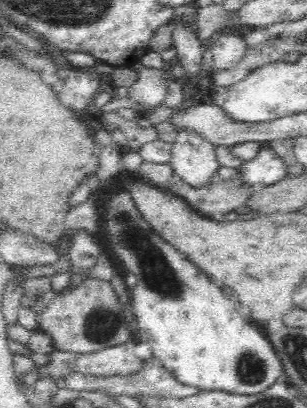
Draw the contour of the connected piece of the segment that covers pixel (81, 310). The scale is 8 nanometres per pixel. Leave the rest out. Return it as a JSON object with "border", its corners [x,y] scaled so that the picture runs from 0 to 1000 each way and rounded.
{"border":[[[287,679],[254,701],[182,721],[117,779],[121,809],[153,816],[173,848],[205,863],[290,865],[410,841],[427,828],[410,775],[358,689]]]}

